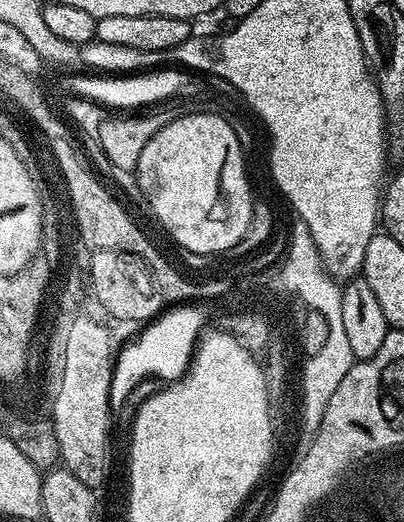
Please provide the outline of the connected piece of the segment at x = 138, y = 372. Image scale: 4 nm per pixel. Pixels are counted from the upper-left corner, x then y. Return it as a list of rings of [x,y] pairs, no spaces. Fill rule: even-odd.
[[[187,302],[161,311],[155,320],[145,323],[139,335],[124,344],[115,357],[108,399],[109,409],[113,413],[122,411],[128,395],[135,390],[136,384],[142,383],[147,376],[157,376],[158,379],[164,380],[160,382],[179,380],[188,371],[193,351],[207,327],[207,318],[202,304]]]

